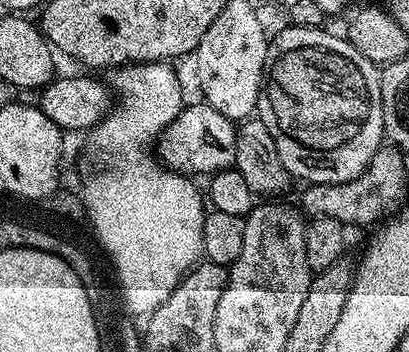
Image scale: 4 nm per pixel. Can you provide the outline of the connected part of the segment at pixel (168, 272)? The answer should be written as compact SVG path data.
M160 61L131 63L121 66L113 77L112 89L116 94L116 104L99 125L89 130L86 161L90 166L82 181L80 201L86 208L90 225L96 231L97 241L109 264L118 272L118 281L122 284L121 300L130 301L132 312L149 315L170 298L182 278L199 264L203 256L202 228L207 210L204 208L203 194L190 182L193 180L189 176L164 171L163 166L152 156L156 138L182 114L184 108L181 83L175 66Z

